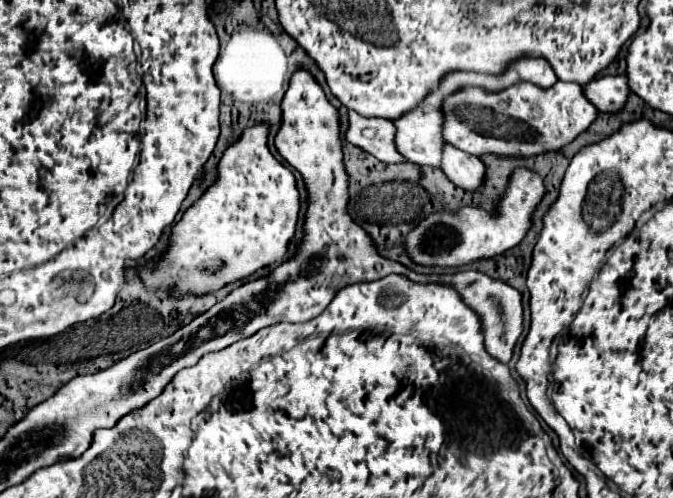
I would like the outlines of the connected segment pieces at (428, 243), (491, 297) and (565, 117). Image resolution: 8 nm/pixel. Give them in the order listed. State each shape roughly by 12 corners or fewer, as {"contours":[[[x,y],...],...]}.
{"contours":[[[512,173],[496,215],[434,213],[408,233],[416,263],[472,263],[524,239],[544,183]],[[482,271],[452,283],[482,317],[486,351],[510,363],[524,331],[522,295]],[[520,81],[444,101],[454,147],[526,159],[584,133],[584,89]]]}

